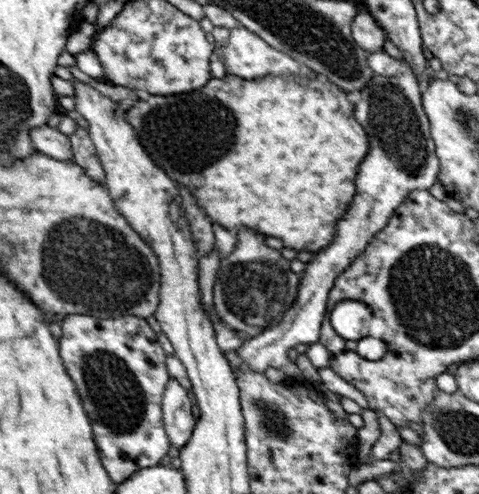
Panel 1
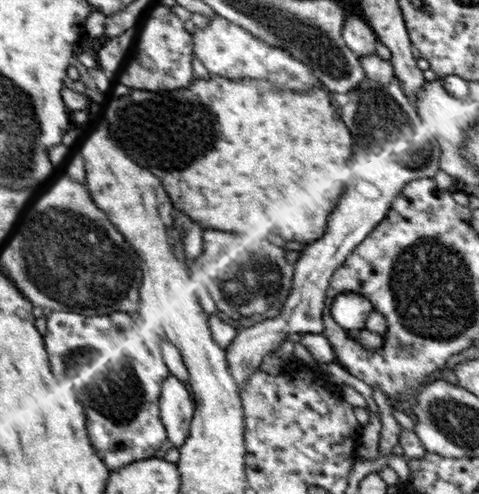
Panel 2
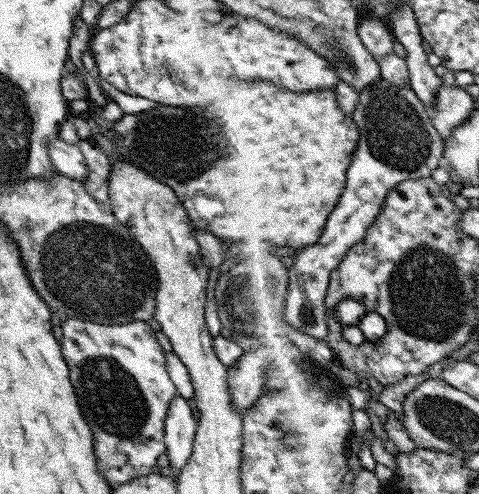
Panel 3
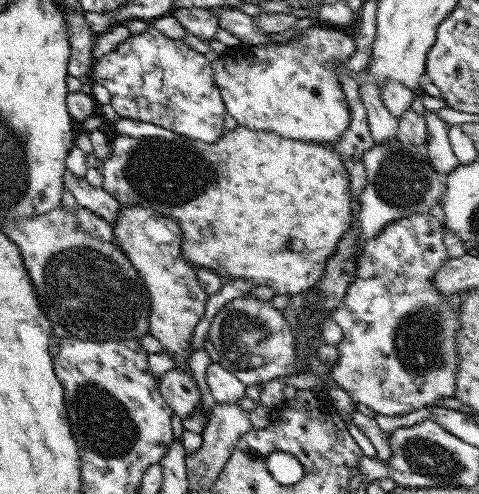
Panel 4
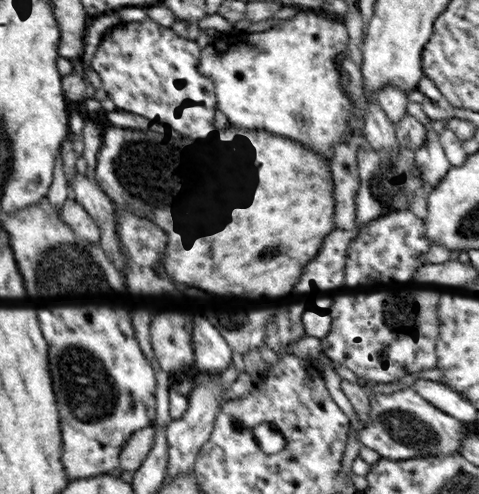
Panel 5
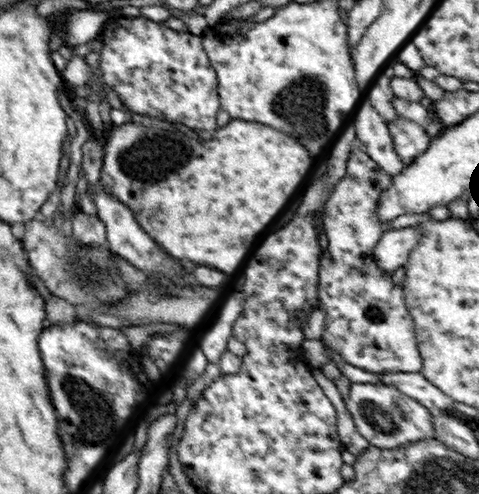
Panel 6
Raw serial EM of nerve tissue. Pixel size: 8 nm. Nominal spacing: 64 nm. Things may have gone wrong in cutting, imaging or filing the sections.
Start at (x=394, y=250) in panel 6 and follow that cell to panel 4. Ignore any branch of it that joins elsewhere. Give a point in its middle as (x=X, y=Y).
(x=462, y=274)

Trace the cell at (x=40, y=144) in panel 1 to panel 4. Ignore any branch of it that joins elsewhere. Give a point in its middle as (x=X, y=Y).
(x=94, y=198)

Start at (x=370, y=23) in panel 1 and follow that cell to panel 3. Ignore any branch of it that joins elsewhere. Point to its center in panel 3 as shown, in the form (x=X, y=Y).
(x=377, y=36)

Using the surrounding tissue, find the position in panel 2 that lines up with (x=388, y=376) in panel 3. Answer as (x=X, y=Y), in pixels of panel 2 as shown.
(x=391, y=376)

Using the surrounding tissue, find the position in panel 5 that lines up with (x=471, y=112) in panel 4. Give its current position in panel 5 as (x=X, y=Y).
(x=464, y=110)

